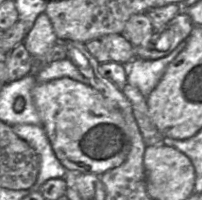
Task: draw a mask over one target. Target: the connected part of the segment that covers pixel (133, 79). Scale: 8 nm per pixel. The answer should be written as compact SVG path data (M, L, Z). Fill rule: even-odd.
M182 41L169 55L156 59L144 60L135 58L127 66L127 84L137 88L147 98L161 79L167 65L186 47L186 41Z

